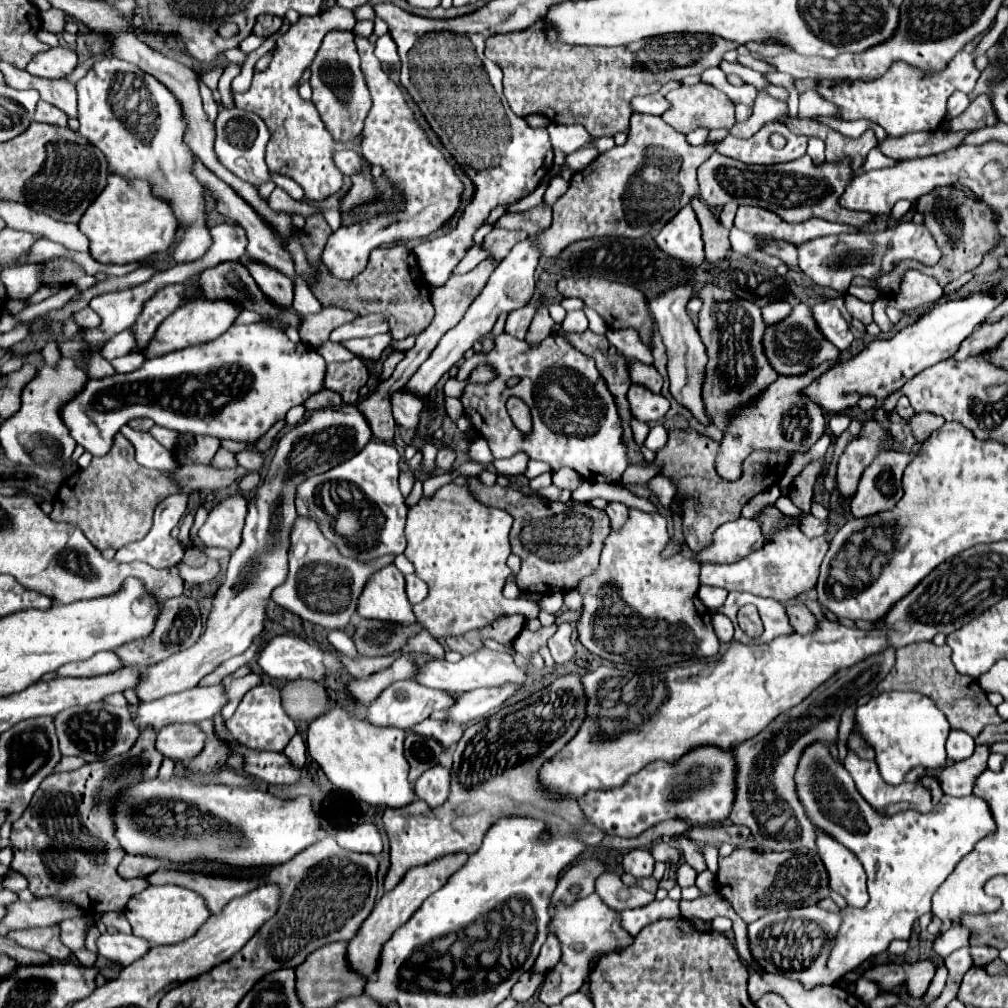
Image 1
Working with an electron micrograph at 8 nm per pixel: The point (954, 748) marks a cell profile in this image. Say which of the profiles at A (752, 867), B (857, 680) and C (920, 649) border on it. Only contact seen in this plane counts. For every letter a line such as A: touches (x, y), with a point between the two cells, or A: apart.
A: apart
B: apart
C: touches (964, 731)

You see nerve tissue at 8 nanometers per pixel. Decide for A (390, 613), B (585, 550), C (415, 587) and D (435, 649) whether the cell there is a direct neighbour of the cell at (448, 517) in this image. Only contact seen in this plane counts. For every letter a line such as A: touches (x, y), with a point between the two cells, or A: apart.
A: touches (413, 612)
B: touches (497, 508)
C: touches (426, 585)
D: touches (432, 636)

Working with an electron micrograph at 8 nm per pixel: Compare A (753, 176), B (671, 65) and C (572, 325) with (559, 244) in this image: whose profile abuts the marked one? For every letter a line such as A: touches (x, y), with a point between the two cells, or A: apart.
A: touches (696, 173)
B: touches (628, 123)
C: apart

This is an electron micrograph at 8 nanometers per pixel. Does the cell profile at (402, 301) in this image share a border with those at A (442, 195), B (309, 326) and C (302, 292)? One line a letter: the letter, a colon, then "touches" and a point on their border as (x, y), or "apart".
A: touches (366, 264)
B: touches (343, 308)
C: touches (315, 296)

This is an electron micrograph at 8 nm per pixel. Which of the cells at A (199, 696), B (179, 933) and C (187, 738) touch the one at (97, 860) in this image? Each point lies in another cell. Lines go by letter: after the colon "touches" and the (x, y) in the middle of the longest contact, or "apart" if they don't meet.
A: touches (149, 728)
B: touches (133, 895)
C: touches (155, 745)

